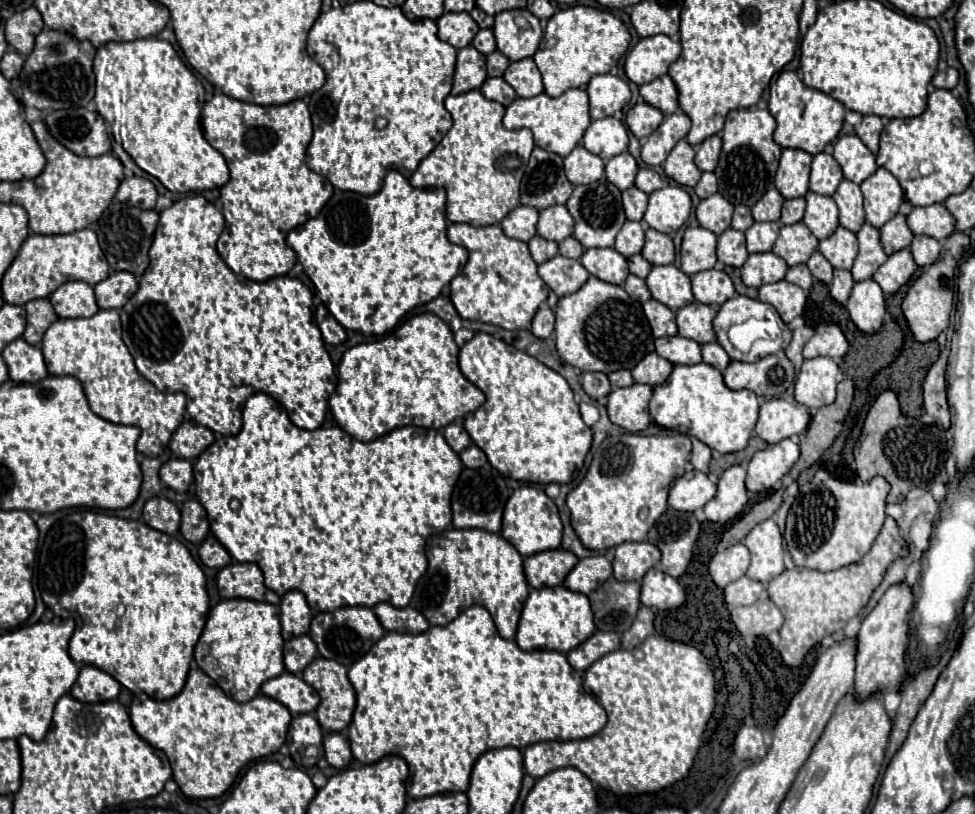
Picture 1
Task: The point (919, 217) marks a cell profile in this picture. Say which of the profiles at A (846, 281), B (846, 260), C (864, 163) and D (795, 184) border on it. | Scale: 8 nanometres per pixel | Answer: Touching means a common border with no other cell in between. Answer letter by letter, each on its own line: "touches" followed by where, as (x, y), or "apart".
A: apart
B: apart
C: apart
D: apart

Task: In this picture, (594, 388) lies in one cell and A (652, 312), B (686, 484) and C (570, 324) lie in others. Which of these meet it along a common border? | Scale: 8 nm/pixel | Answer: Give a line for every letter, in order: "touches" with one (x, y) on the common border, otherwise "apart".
A: apart
B: apart
C: touches (594, 371)

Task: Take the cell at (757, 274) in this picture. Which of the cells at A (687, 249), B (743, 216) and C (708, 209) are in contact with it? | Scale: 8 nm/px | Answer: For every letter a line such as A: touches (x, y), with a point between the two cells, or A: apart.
A: apart
B: apart
C: apart

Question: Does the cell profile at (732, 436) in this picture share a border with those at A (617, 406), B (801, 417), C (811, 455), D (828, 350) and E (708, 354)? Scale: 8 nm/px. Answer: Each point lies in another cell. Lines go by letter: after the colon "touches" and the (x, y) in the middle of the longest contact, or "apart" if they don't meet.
A: touches (648, 405)
B: touches (757, 419)
C: apart
D: apart
E: touches (712, 366)

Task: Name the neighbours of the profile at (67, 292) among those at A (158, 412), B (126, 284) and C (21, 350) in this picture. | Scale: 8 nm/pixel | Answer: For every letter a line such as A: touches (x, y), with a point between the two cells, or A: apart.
A: touches (79, 317)
B: touches (95, 297)
C: apart

